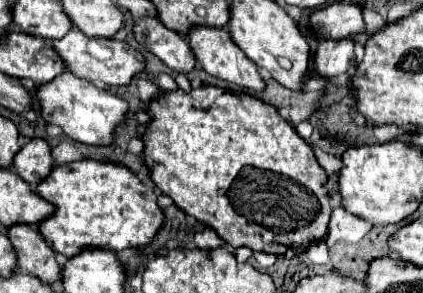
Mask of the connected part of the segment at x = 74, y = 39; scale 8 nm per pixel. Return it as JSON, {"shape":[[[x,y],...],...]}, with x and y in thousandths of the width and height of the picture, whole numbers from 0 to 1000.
{"shape":[[[168,96],[168,109],[158,109],[158,123],[125,137],[125,164],[130,177],[139,177],[139,191],[149,191],[149,212],[158,218],[158,239],[173,246],[182,266],[201,266],[201,273],[234,273],[253,294],[296,294],[310,280],[310,266],[333,246],[343,232],[338,218],[338,191],[310,164],[300,143],[286,137],[253,137],[253,164],[248,164],[248,130],[234,130],[234,167],[210,171],[210,143],[215,130],[201,123],[196,109],[187,109],[187,96]]]}

